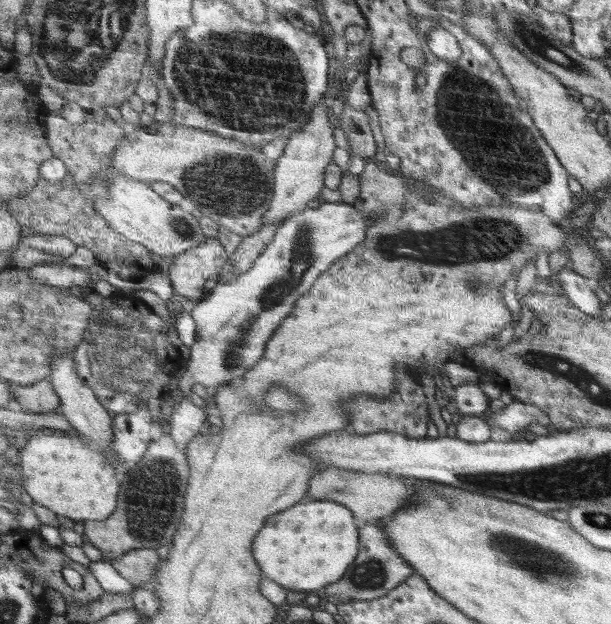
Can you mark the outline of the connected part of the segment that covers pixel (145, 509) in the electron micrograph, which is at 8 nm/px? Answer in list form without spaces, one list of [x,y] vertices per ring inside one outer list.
[[[163,433],[158,440],[148,445],[143,457],[125,474],[120,486],[118,510],[114,516],[102,521],[85,522],[85,542],[100,550],[104,560],[110,564],[115,558],[134,549],[170,547],[184,512],[186,472],[188,460],[184,460],[184,452],[178,450],[176,441],[170,435]]]

